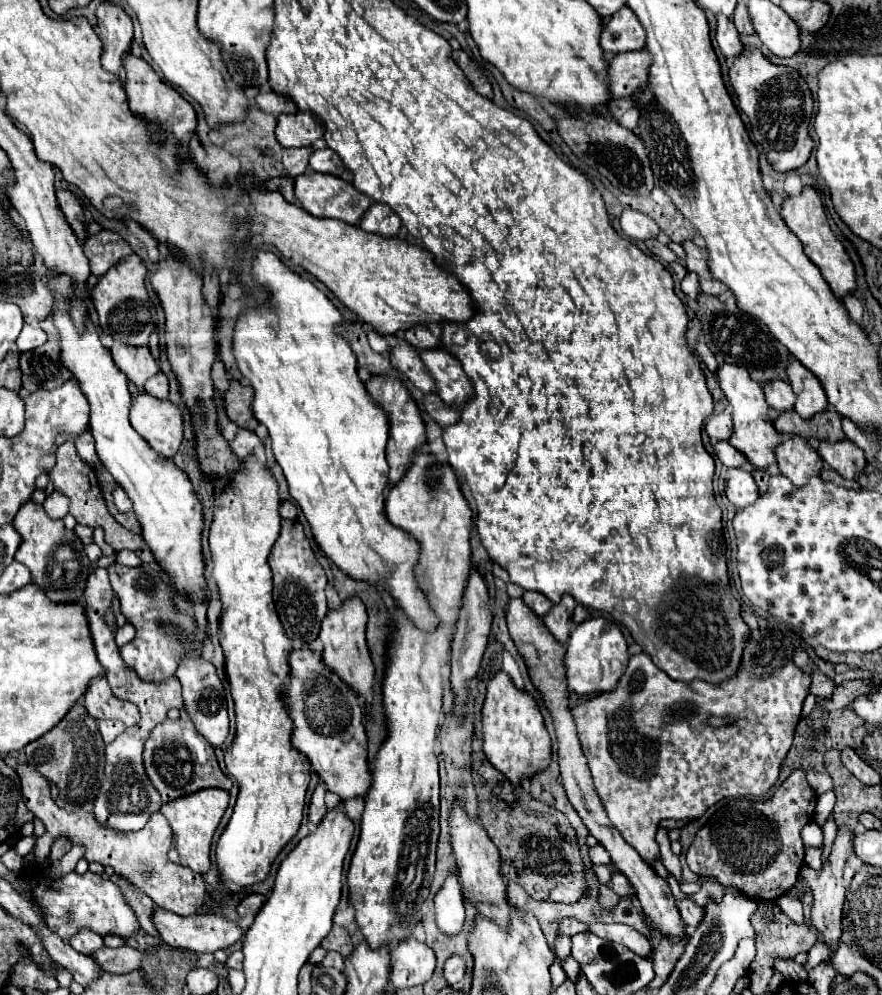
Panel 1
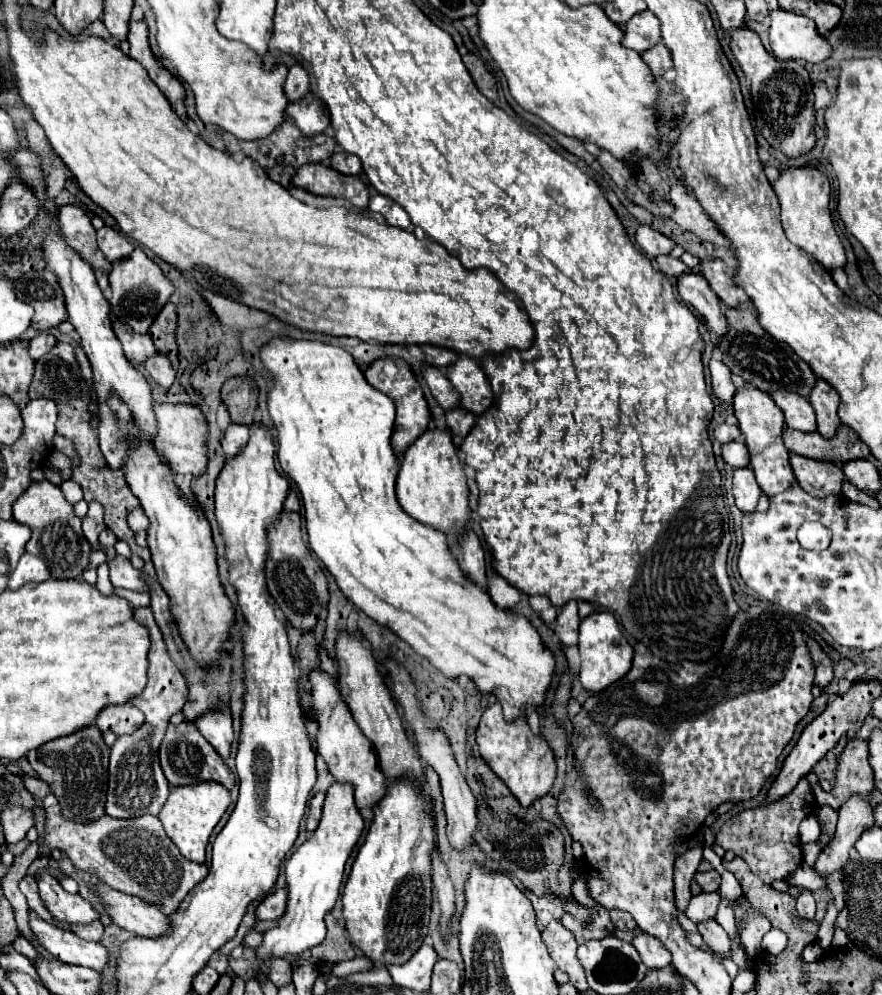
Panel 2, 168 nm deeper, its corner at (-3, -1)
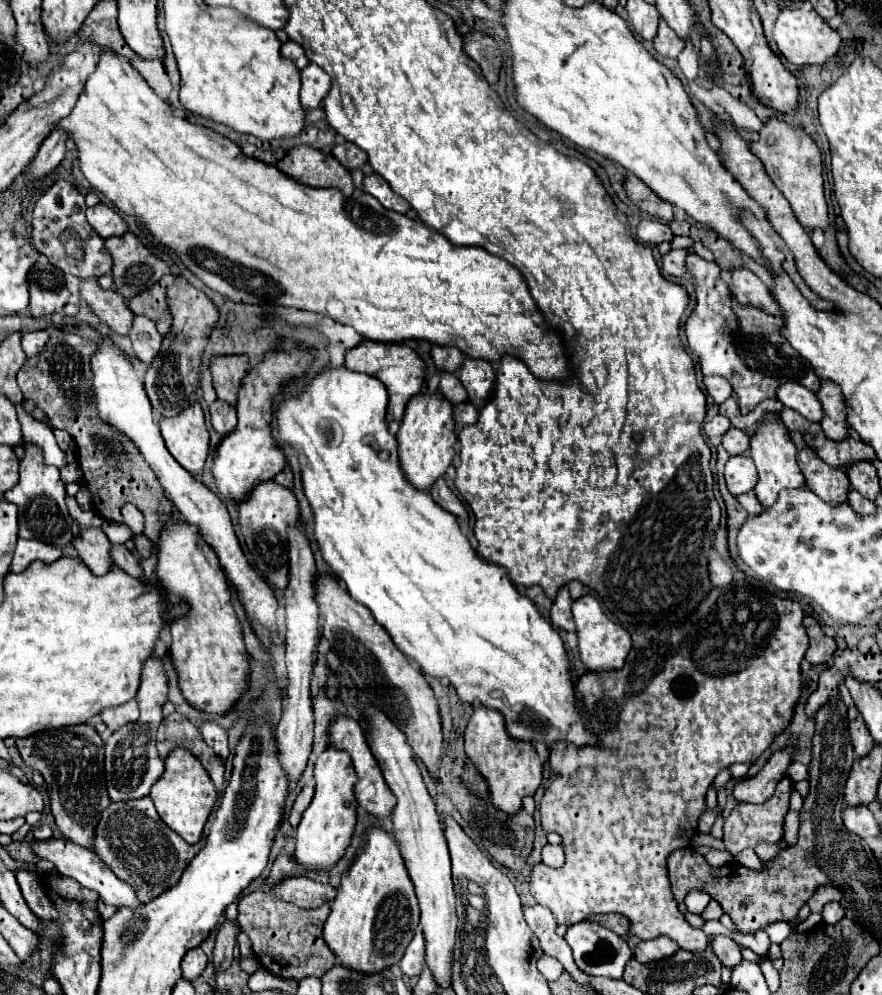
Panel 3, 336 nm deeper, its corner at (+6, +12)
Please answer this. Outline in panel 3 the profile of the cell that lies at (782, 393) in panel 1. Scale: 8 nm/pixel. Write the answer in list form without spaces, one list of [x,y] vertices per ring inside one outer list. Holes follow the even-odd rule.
[[[793,381],[781,383],[777,387],[777,399],[785,407],[801,413],[809,421],[821,421],[821,417],[823,417],[823,409],[821,409],[819,399],[815,397],[813,391],[805,389],[801,383],[793,383]]]

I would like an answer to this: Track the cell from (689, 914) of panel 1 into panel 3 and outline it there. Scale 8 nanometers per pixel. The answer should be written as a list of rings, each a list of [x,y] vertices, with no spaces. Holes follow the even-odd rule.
[[[713,935],[711,949],[719,957],[719,961],[727,967],[735,967],[743,959],[741,951],[739,951],[741,947],[731,937],[725,937],[725,935]]]

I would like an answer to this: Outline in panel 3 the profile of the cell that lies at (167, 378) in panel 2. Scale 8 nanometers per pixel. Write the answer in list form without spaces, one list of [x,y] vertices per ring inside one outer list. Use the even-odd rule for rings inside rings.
[[[137,315],[133,321],[133,329],[131,329],[129,337],[133,343],[135,355],[147,365],[157,357],[157,351],[161,351],[163,337],[159,335],[159,331],[155,329],[155,323],[149,317]]]

